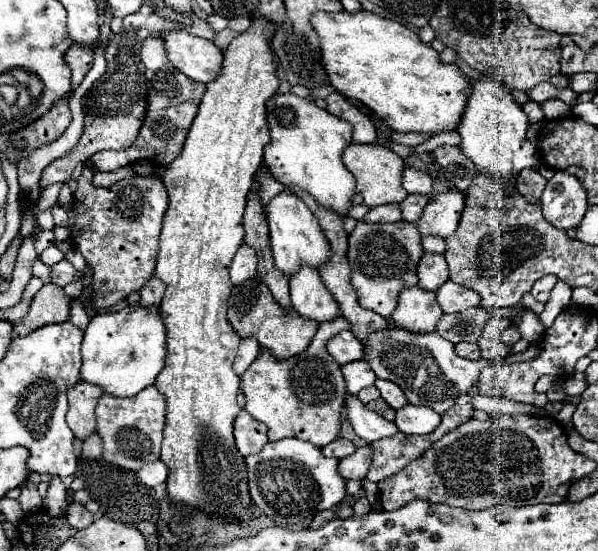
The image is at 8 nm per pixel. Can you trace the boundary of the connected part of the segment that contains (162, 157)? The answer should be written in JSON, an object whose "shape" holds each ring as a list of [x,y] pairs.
{"shape":[[[147,38],[143,44],[143,64],[147,66],[147,116],[145,122],[139,130],[139,136],[133,144],[131,152],[137,152],[135,156],[129,154],[129,148],[113,152],[113,150],[105,150],[105,152],[97,152],[91,158],[91,164],[97,170],[103,172],[113,172],[125,164],[133,164],[137,160],[147,160],[151,164],[161,164],[161,166],[169,166],[183,150],[183,142],[187,138],[187,132],[191,128],[191,122],[197,114],[201,96],[205,92],[205,84],[195,82],[191,78],[187,78],[183,72],[179,72],[169,58],[165,58],[165,50],[161,46],[161,40],[157,38]]]}

